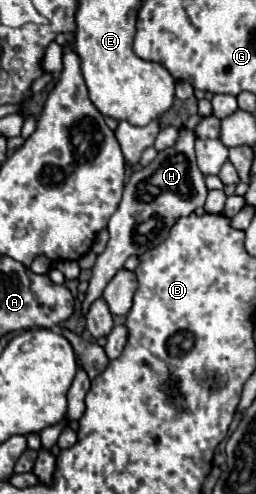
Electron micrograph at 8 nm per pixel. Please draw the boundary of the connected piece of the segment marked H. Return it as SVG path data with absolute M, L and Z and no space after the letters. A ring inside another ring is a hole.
M180 126L176 144L172 148L166 148L164 152L158 152L158 156L152 160L152 164L136 170L130 176L130 180L124 188L122 202L108 222L108 232L110 232L108 246L98 256L98 260L92 268L92 280L90 280L90 286L86 292L84 312L88 310L90 302L94 302L96 298L102 296L104 286L124 266L128 256L132 256L132 254L140 256L140 254L156 248L156 244L162 244L168 238L172 224L176 224L176 220L180 216L190 216L198 208L204 206L208 188L204 184L204 174L196 168L194 140L196 140L194 130ZM146 220L162 222L162 224L148 224Z

